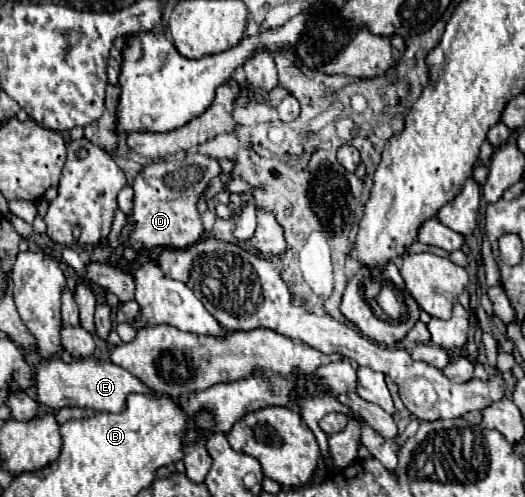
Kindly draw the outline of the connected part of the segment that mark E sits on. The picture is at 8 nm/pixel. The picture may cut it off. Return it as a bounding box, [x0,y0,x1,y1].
[35,357,155,413]

